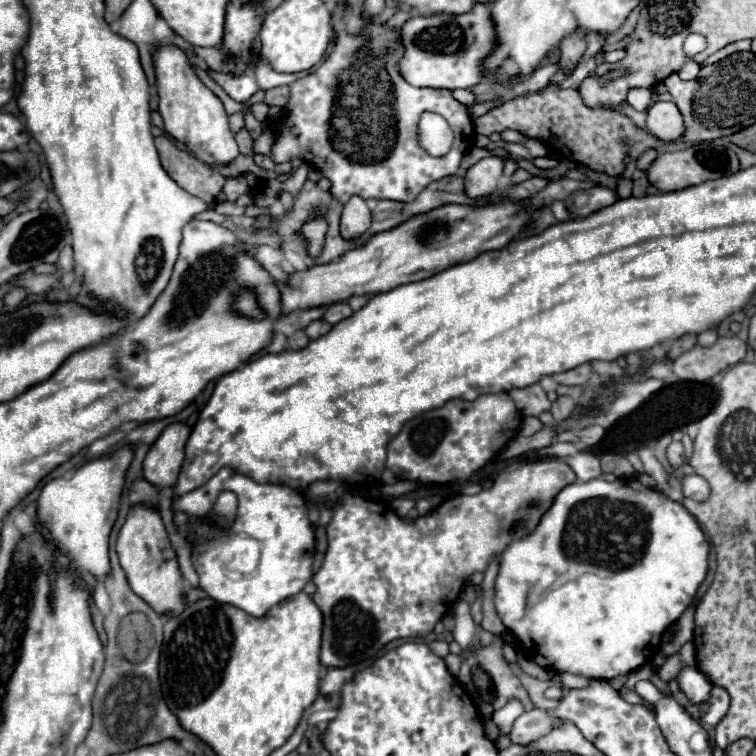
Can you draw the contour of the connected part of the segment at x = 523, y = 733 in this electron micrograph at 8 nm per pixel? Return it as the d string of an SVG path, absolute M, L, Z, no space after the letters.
M533 708L529 712L523 712L513 722L509 738L513 744L529 744L529 742L545 736L549 732L549 728L553 728L555 722L557 722L557 718L549 716L547 710Z

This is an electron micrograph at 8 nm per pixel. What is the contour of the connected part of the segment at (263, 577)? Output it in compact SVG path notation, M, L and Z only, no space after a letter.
M221 468L205 486L187 492L179 498L173 498L173 510L183 510L191 520L209 520L213 512L213 502L221 490L231 490L239 498L239 510L235 516L235 522L229 526L229 530L213 540L213 542L199 542L193 540L193 554L195 554L195 570L199 574L199 586L213 598L225 604L231 604L235 608L245 610L247 614L261 618L271 606L279 604L281 600L297 594L303 590L303 586L313 578L311 564L315 554L315 532L307 516L307 502L299 492L289 492L293 488L289 486L277 486L277 484L257 484L255 480L237 474L231 468Z

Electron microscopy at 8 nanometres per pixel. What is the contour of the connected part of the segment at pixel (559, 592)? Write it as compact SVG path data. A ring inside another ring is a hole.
M601 478L589 482L577 480L557 494L533 534L513 542L503 552L495 582L495 606L503 624L521 640L535 664L553 672L611 680L641 668L659 652L663 632L689 608L707 570L709 542L695 516L681 502L669 500L655 488L645 488L635 478L619 478L615 482ZM577 536L585 536L585 558L579 554ZM573 562L607 568L611 576L603 578L589 572L575 578L569 570Z

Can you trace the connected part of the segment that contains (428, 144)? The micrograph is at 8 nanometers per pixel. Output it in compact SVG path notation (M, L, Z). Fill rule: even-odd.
M424 112L419 120L418 136L421 147L434 157L449 152L453 144L453 130L439 114Z

